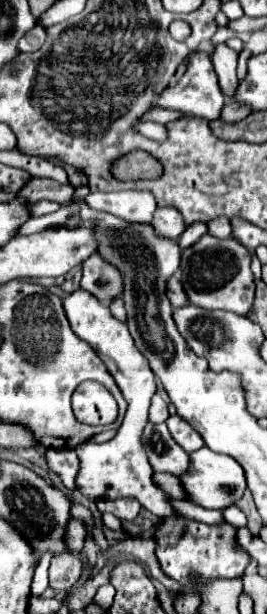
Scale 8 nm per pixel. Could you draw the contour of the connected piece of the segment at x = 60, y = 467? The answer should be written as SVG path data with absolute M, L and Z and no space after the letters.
M49 448L45 458L47 458L49 470L55 472L67 488L75 488L73 482L75 482L77 466L79 466L79 458L77 458L75 450L53 450L53 448Z

